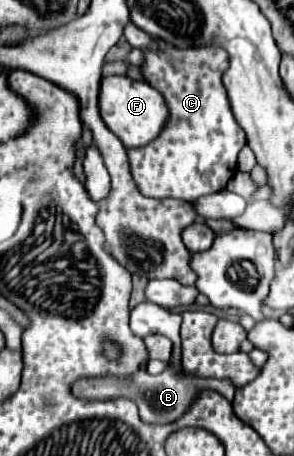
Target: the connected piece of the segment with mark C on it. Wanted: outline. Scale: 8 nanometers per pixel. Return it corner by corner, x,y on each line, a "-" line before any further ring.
159,41
159,51
145,51
145,65
141,67
147,83
155,87
169,105
169,123
165,127
165,135
157,139
157,143
149,143
149,147
129,149
129,163
135,183
141,193
147,197
175,197
183,201
197,201
203,195
211,195
223,191
227,183
233,179
237,171
237,155
247,143
245,131
235,121
235,115
229,105
227,91
221,83
221,71
225,71
225,51
217,51
217,47
191,47
191,49
175,49
167,43

